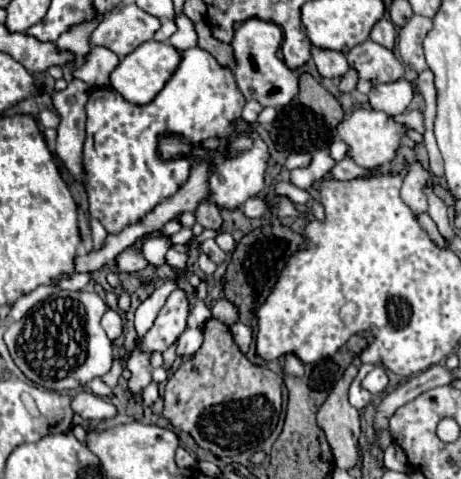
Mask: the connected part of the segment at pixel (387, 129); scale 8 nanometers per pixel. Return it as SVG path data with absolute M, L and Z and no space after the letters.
M355 108L351 114L347 114L339 126L337 126L337 134L339 138L349 146L347 156L363 166L363 168L375 168L379 164L389 162L395 156L395 150L401 142L401 136L405 132L405 126L395 122L391 116L387 116L385 112L377 112L377 110L367 110L367 108Z

